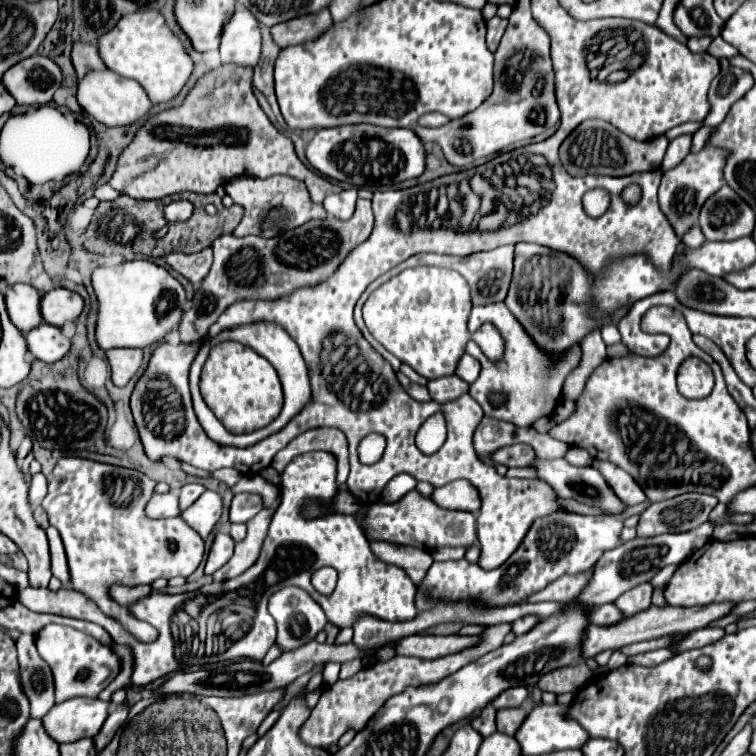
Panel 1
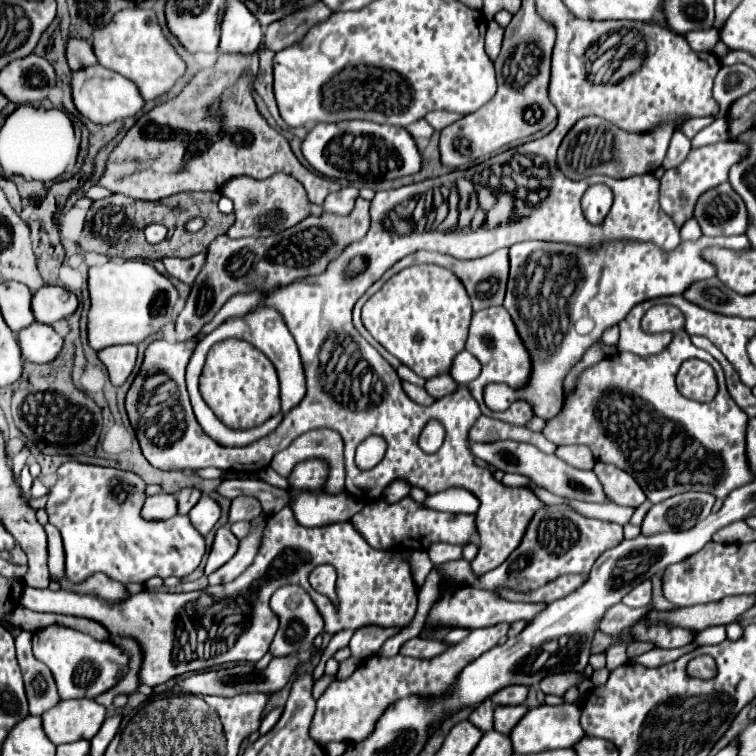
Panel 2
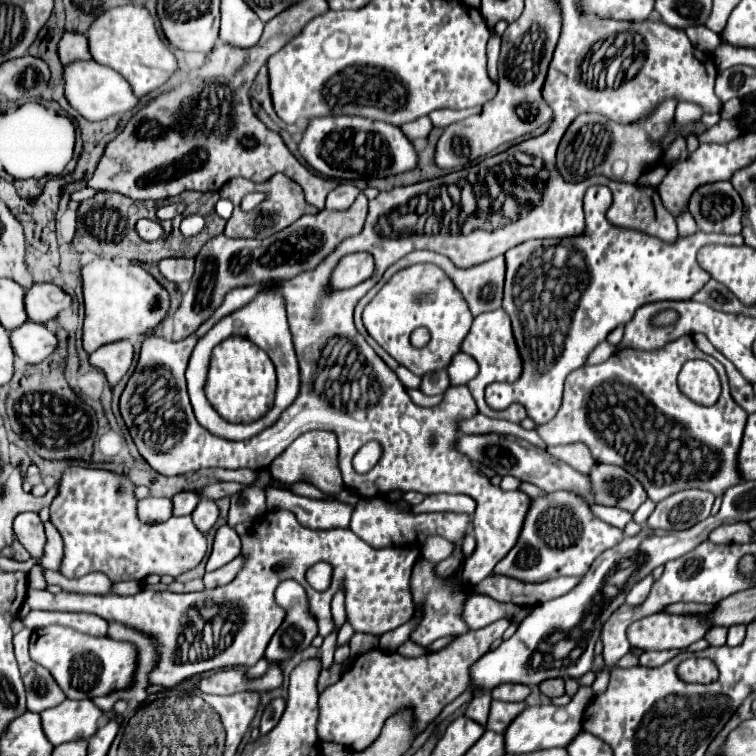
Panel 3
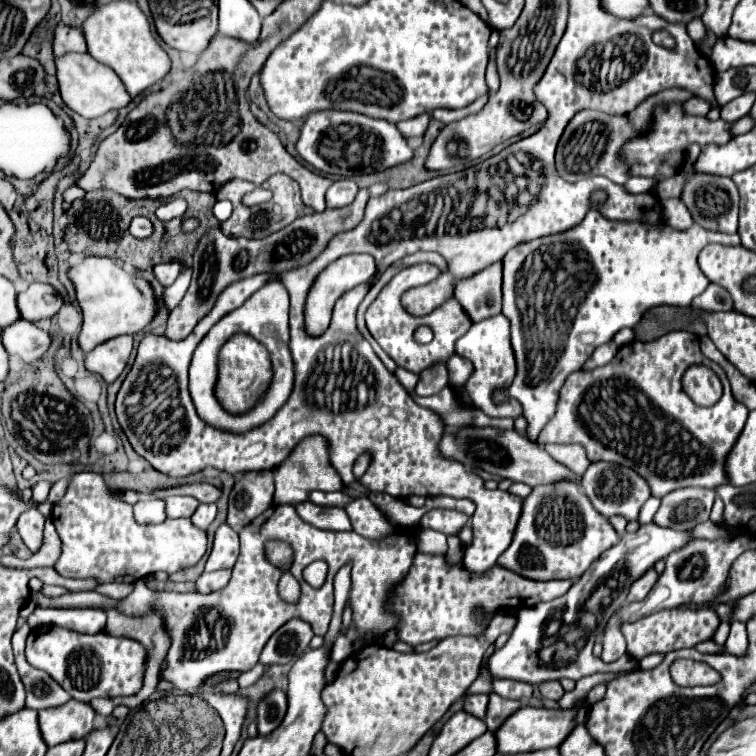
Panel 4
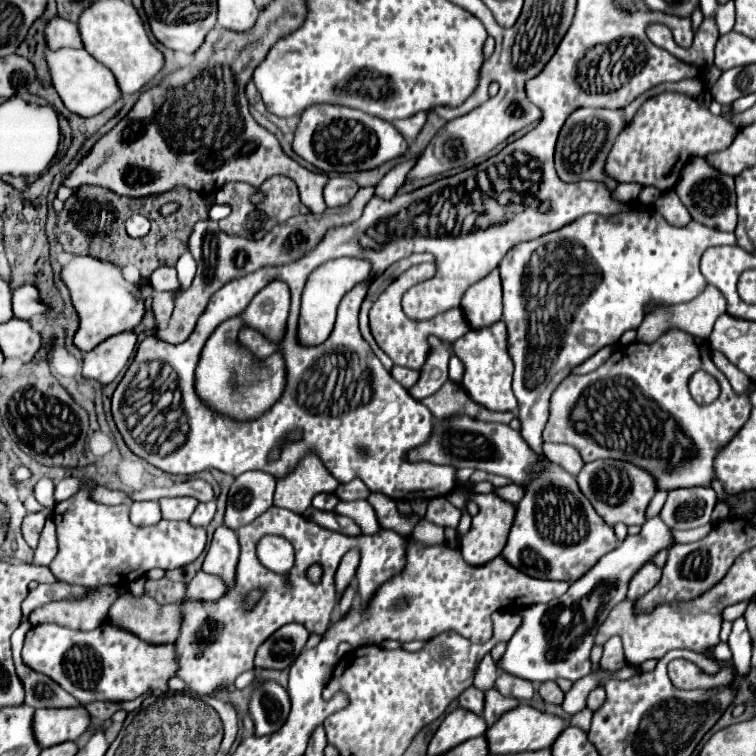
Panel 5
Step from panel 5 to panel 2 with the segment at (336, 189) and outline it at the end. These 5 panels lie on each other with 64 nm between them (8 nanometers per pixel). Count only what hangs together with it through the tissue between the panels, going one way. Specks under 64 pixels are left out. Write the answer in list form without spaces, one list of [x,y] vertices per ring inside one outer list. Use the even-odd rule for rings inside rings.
[[[344,186],[342,190],[330,194],[322,206],[326,212],[332,212],[338,216],[348,216],[348,212],[352,212],[352,208],[354,208],[356,198],[358,198],[358,188]]]

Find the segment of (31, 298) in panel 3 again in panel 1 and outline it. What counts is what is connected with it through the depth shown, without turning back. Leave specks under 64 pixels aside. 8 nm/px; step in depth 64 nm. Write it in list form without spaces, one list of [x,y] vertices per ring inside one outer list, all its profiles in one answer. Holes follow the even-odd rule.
[[[54,288],[42,294],[42,318],[48,324],[62,326],[76,320],[84,310],[84,300],[78,292],[66,288]]]

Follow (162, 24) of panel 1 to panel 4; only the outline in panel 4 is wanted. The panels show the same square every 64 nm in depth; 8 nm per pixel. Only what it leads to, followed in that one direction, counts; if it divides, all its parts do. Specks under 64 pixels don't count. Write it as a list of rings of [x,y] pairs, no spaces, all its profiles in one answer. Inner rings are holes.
[[[110,2],[98,8],[84,22],[84,36],[88,54],[100,64],[110,66],[122,78],[130,96],[138,96],[152,84],[160,82],[172,68],[172,60],[152,32],[148,16],[134,2]]]

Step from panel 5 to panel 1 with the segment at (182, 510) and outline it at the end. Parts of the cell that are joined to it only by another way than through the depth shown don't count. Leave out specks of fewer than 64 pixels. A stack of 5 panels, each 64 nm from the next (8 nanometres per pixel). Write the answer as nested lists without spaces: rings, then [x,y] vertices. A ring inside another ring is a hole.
[[[186,484],[186,486],[182,486],[182,490],[180,490],[180,510],[186,510],[196,498],[202,496],[204,490],[206,488],[202,484]]]

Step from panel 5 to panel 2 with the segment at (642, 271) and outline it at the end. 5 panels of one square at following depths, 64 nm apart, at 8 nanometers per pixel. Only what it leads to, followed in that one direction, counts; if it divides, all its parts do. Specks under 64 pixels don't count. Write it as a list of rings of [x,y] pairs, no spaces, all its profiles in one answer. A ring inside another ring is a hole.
[[[604,184],[590,186],[582,196],[582,210],[588,222],[600,224],[612,206],[612,190]],[[702,236],[698,242],[680,242],[680,246],[670,254],[660,252],[654,244],[634,244],[634,242],[604,244],[604,248],[598,248],[594,252],[592,250],[588,252],[588,250],[576,248],[576,246],[568,246],[568,244],[538,242],[538,240],[514,244],[510,248],[510,278],[508,278],[504,308],[510,312],[510,316],[520,332],[520,338],[524,340],[524,344],[530,352],[532,380],[528,382],[528,388],[524,388],[520,392],[512,390],[506,384],[489,384],[484,390],[486,406],[495,412],[504,411],[516,398],[526,398],[534,406],[536,416],[540,416],[544,420],[554,418],[564,404],[564,396],[562,396],[564,376],[582,358],[582,354],[588,350],[588,346],[592,346],[602,336],[602,332],[606,328],[618,324],[630,312],[630,308],[634,304],[640,304],[644,300],[658,298],[658,296],[682,294],[692,282],[716,276],[716,266],[710,264],[708,260],[704,260],[704,256],[702,256],[702,250],[708,246],[726,246],[734,252],[744,252],[744,250],[752,248],[746,236],[732,236],[732,238]],[[582,318],[590,318],[594,322],[594,328],[584,334],[578,328],[578,322]]]

